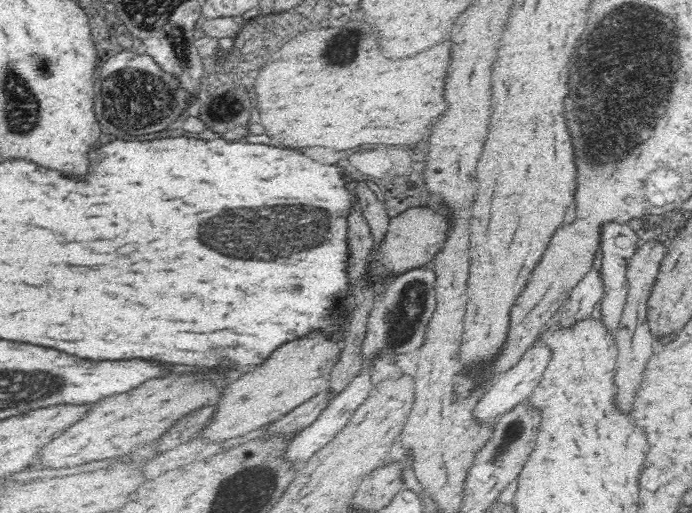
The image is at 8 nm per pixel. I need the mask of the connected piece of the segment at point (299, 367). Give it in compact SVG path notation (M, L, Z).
M320 334L284 344L282 348L278 348L278 352L274 352L274 356L270 356L270 360L266 360L264 366L254 368L222 390L210 422L200 430L196 438L224 442L244 436L247 432L258 430L283 417L299 404L326 390L326 382L330 382L328 374L342 350L344 342L328 342Z

